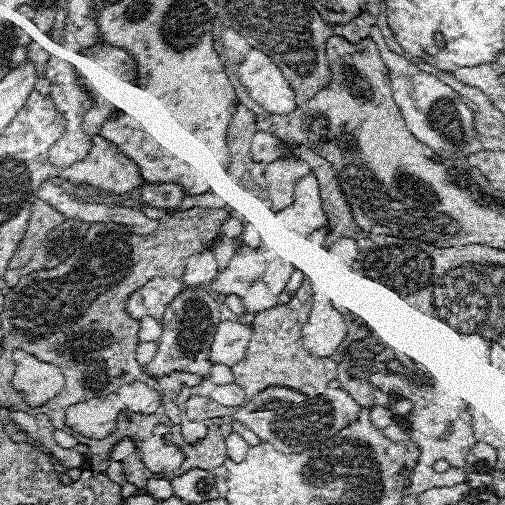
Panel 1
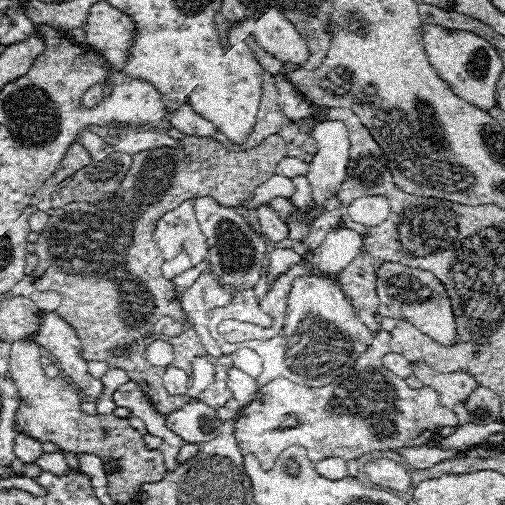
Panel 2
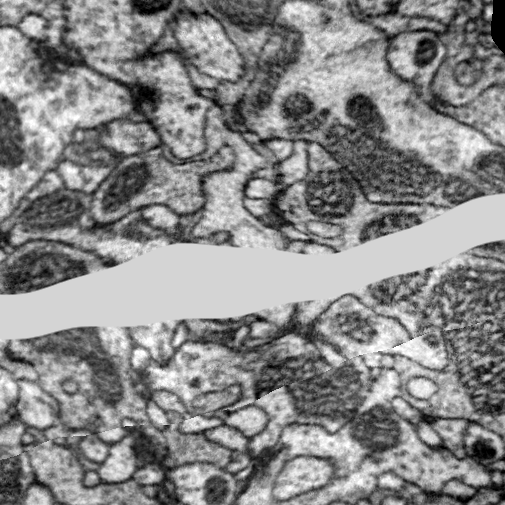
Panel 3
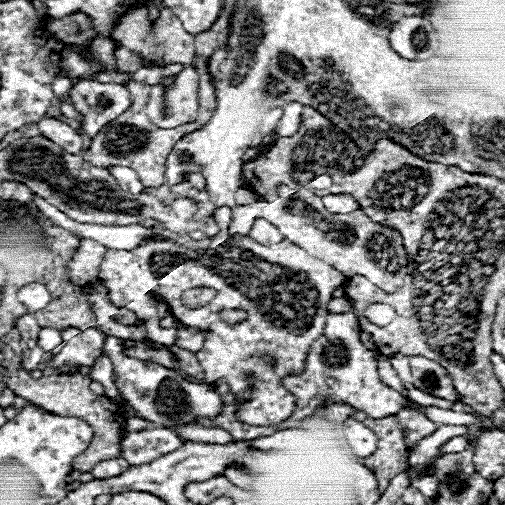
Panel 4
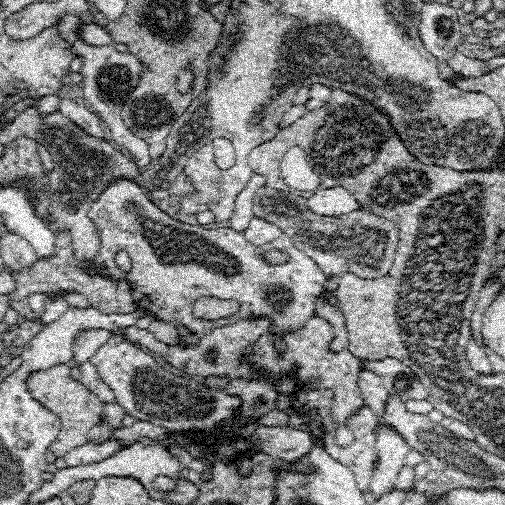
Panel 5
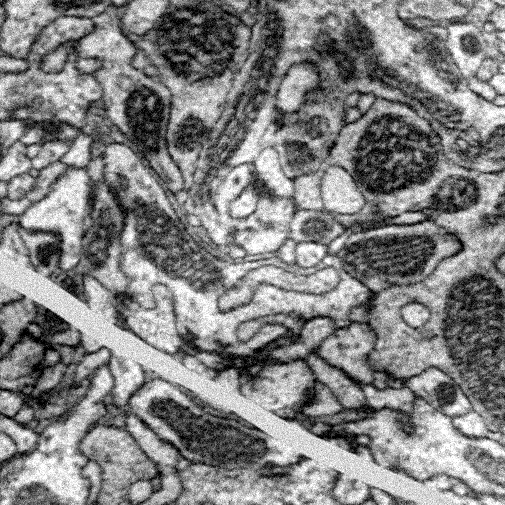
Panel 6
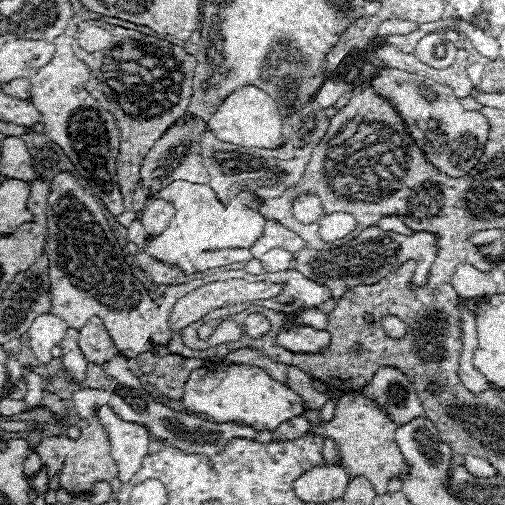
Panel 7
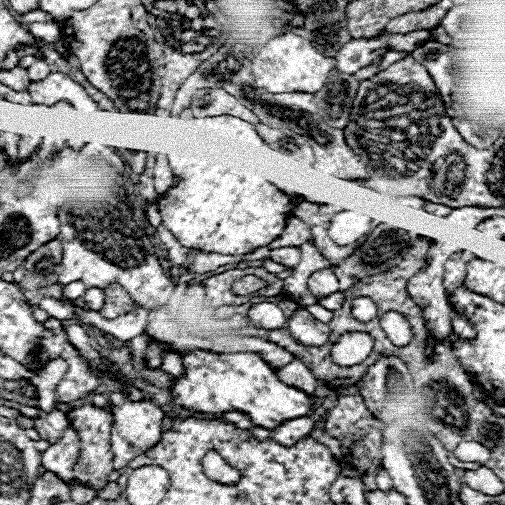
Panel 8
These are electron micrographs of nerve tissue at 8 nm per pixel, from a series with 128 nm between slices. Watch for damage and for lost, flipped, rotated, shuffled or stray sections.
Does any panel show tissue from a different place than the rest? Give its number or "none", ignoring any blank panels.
none

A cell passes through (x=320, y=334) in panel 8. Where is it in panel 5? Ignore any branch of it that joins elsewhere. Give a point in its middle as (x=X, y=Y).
(x=308, y=350)

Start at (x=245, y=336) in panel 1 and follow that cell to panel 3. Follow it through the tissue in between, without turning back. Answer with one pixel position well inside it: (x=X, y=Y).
(x=260, y=329)

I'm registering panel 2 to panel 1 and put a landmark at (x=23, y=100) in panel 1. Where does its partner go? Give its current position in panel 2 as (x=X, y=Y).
(x=50, y=49)

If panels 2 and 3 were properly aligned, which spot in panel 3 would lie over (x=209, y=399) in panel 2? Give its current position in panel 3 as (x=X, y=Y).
(x=219, y=463)

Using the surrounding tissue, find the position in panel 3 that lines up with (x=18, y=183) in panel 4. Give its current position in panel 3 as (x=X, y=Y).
(x=38, y=235)

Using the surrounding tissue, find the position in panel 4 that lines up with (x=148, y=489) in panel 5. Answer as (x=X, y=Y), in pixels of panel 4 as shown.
(x=173, y=495)

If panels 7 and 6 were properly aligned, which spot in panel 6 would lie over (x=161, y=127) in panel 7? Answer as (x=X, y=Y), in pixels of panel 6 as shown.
(x=213, y=94)

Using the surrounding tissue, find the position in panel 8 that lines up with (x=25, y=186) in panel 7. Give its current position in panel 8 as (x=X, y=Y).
(x=56, y=147)

